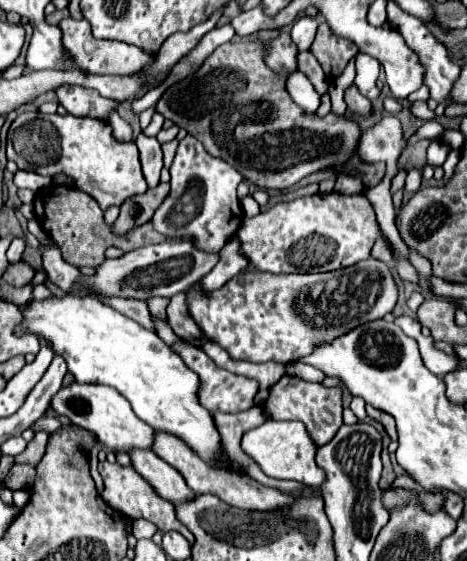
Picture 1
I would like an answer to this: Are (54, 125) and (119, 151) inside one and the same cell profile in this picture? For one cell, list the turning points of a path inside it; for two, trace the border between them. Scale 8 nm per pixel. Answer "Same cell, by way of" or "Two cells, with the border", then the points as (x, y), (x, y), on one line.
Same cell, by way of (87, 146)

